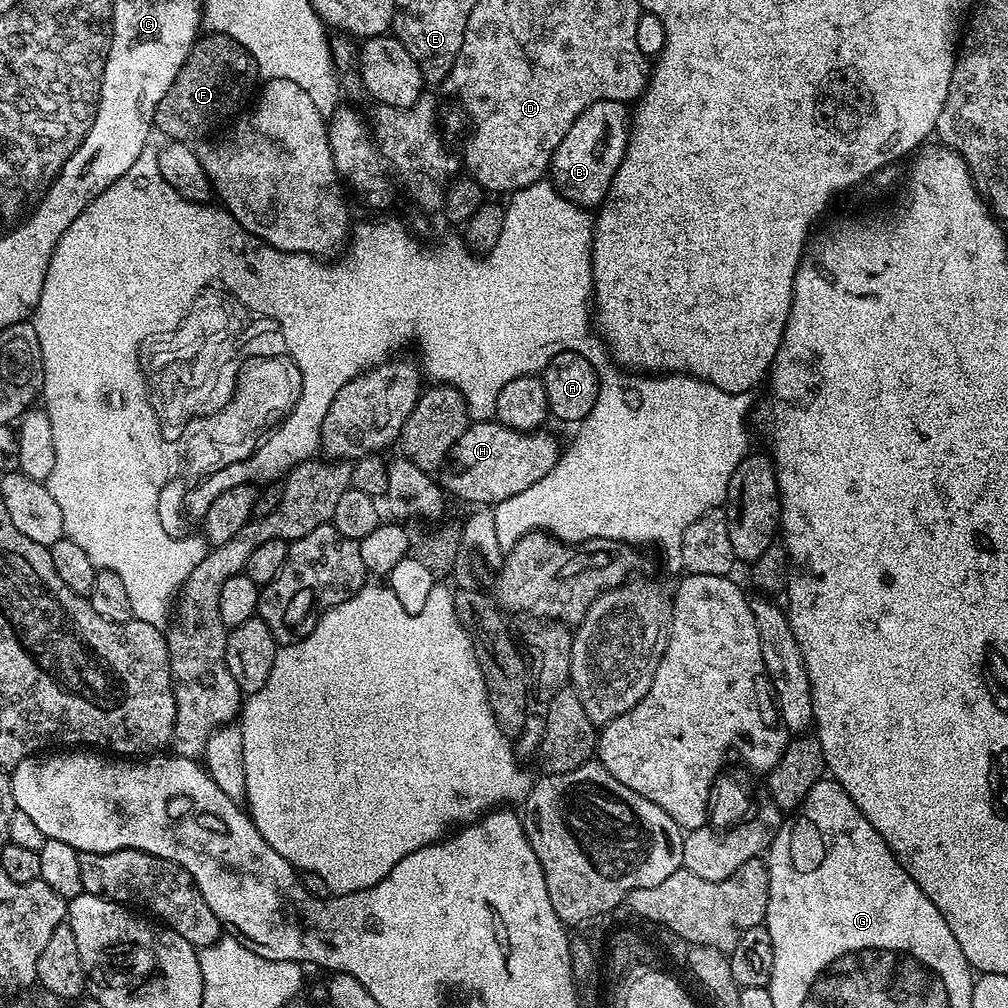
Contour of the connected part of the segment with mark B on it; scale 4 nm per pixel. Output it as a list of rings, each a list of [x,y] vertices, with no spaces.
[[[599,100],[578,118],[574,118],[574,126],[558,142],[558,150],[554,150],[550,183],[570,202],[579,208],[599,209],[608,198],[614,174],[618,166],[622,166],[622,158],[628,149],[628,133],[630,131],[630,108],[622,100]]]

